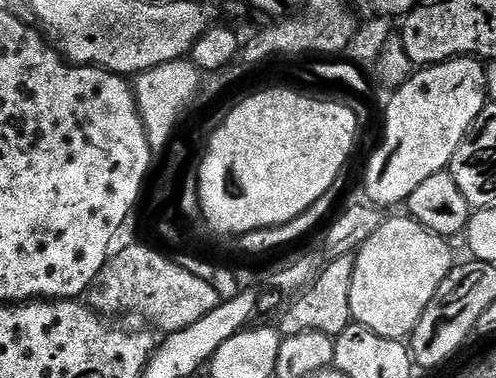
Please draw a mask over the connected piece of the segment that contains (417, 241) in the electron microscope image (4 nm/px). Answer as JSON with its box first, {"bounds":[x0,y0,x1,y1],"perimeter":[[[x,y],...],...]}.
{"bounds":[349,215,453,341],"perimeter":[[[409,215],[402,216],[388,216],[383,225],[377,227],[377,231],[373,231],[373,235],[369,235],[369,239],[354,254],[353,291],[349,291],[352,322],[369,327],[369,331],[377,335],[398,341],[410,338],[421,315],[425,313],[425,307],[429,307],[433,295],[437,295],[437,287],[445,283],[453,268],[451,249],[447,246],[450,245],[448,238],[438,237]]]}

